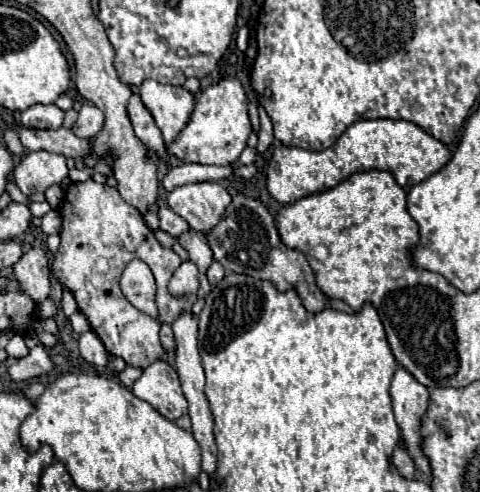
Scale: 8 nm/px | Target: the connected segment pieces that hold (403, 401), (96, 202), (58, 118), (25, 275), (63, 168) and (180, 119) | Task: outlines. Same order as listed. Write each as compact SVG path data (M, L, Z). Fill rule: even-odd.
M403 366L397 368L393 384L391 384L391 398L393 398L393 412L395 420L403 432L403 438L407 442L407 450L415 460L415 466L419 472L429 476L429 462L421 454L421 416L427 410L429 402L429 390L417 382L417 378L407 372Z
M93 180L73 182L65 192L59 214L63 216L63 226L61 226L61 246L53 260L55 276L75 296L79 310L87 316L93 332L105 344L109 354L123 358L129 366L147 368L149 364L153 364L163 356L163 346L159 344L161 324L171 324L173 318L181 314L181 310L189 310L197 298L203 298L209 292L205 270L213 262L211 248L207 246L203 236L189 230L187 236L189 244L185 246L185 250L189 252L191 262L195 262L199 270L199 290L195 294L177 298L167 290L167 284L183 260L171 248L163 248L155 240L141 212L129 206L119 196L117 188L109 188L107 184L97 184ZM133 258L143 260L155 276L157 282L155 304L159 310L157 318L151 318L149 314L133 308L121 294L119 278L125 266Z
M35 104L21 112L19 124L23 128L33 128L33 130L57 130L63 124L63 110L59 110L55 104Z
M29 248L21 262L13 266L13 278L21 284L21 288L35 300L43 302L49 296L49 260L43 248Z
M45 150L29 152L19 166L13 170L13 180L19 186L19 190L31 198L35 190L45 192L49 186L59 184L63 178L67 178L67 158L61 154L51 154Z
M145 80L139 88L139 96L145 108L153 114L165 144L173 142L173 138L185 126L189 114L193 112L193 94L183 86L169 86L155 80Z

